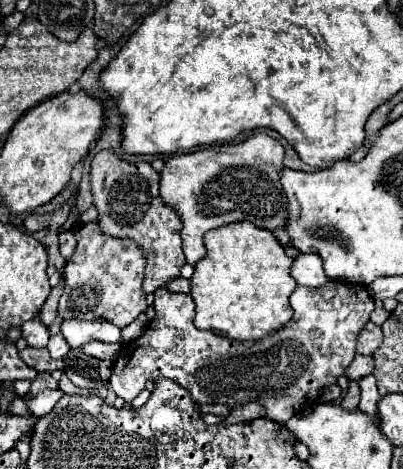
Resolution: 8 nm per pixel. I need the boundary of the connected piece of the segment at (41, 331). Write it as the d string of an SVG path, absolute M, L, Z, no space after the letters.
M31 319L25 325L21 325L21 337L27 341L29 347L45 347L49 337L51 337L51 333L41 321Z

